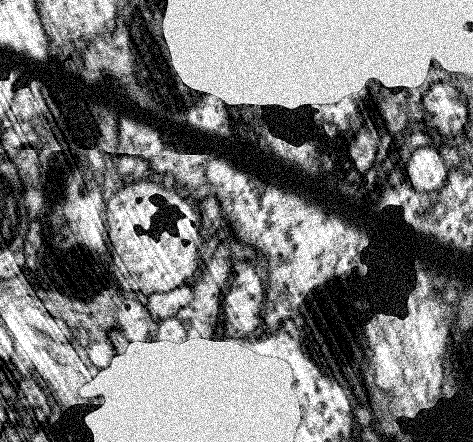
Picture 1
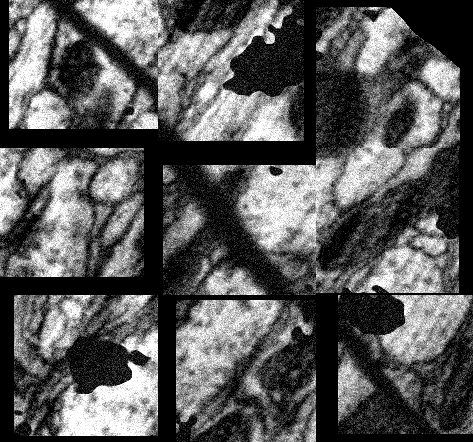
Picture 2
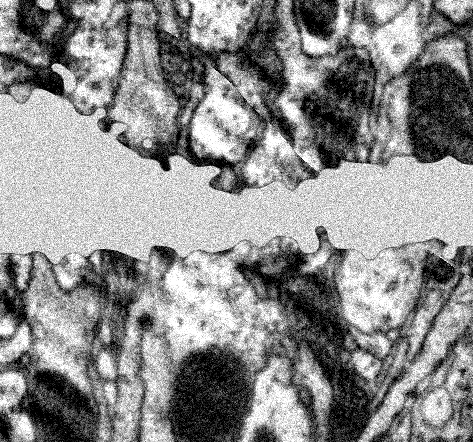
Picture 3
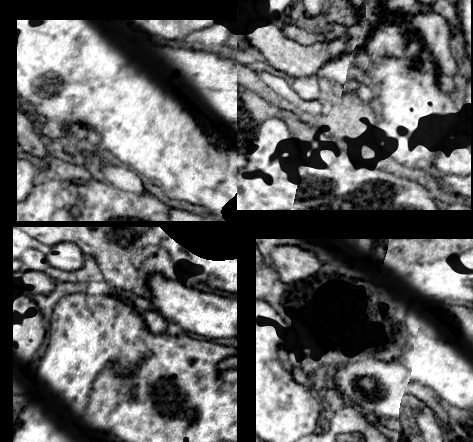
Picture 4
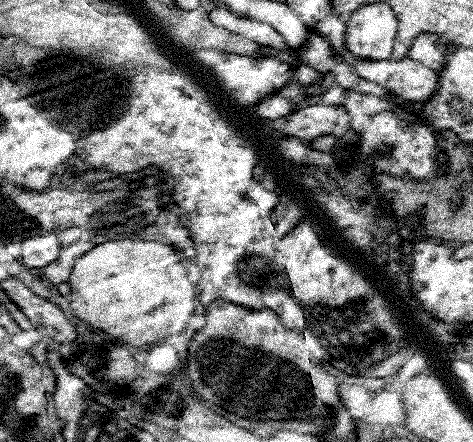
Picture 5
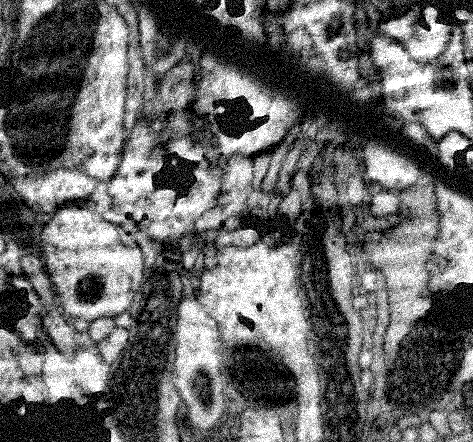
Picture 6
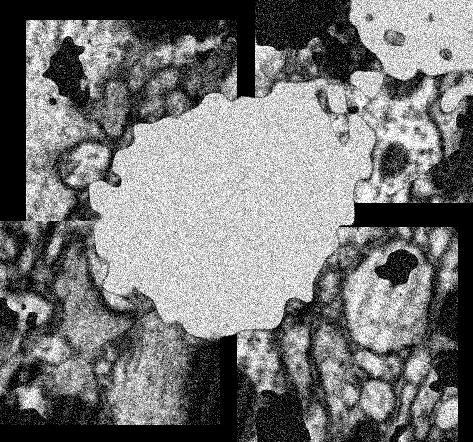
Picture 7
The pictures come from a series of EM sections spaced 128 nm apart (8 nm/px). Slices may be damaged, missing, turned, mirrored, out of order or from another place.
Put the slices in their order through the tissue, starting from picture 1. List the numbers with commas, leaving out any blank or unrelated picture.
1, 7, 5, 3, 2, 6, 4

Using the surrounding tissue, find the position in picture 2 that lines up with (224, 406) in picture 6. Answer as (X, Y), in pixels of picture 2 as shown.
(382, 117)

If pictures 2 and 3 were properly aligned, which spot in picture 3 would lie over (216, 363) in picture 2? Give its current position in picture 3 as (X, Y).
(269, 89)

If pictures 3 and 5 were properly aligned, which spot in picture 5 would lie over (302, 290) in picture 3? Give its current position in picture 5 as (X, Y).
(147, 208)

